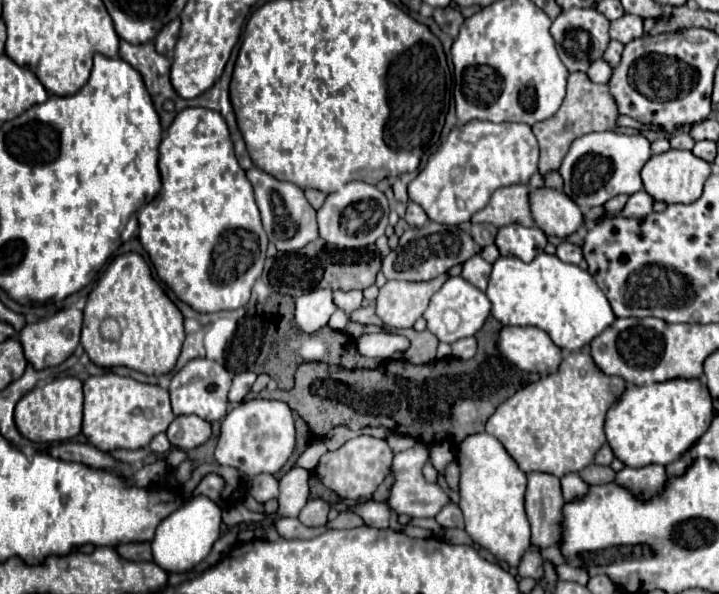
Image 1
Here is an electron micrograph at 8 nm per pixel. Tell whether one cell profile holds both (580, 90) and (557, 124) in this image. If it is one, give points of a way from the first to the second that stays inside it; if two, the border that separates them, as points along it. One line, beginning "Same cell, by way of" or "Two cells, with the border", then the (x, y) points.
Same cell, by way of (562, 119)

